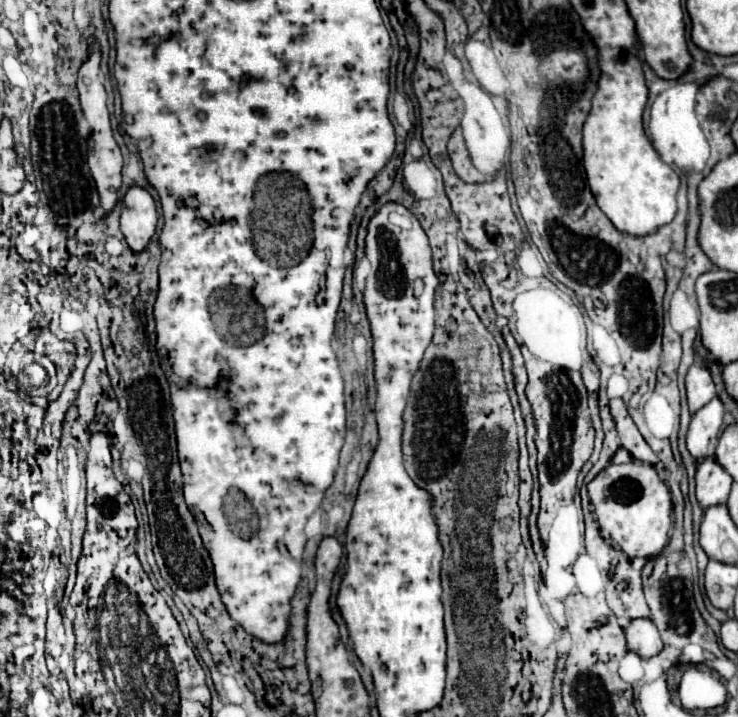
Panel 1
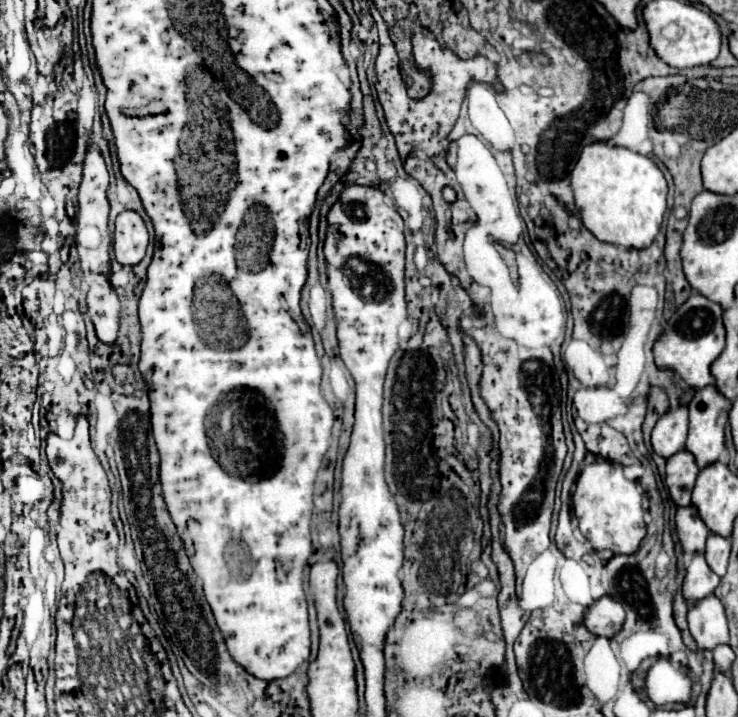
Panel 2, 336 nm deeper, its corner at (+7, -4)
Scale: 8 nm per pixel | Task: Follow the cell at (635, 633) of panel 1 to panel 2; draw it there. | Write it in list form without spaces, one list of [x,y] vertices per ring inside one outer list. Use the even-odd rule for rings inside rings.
[[[604,596],[586,610],[584,624],[594,636],[612,638],[622,630],[624,618],[626,618],[624,608],[612,596]]]

